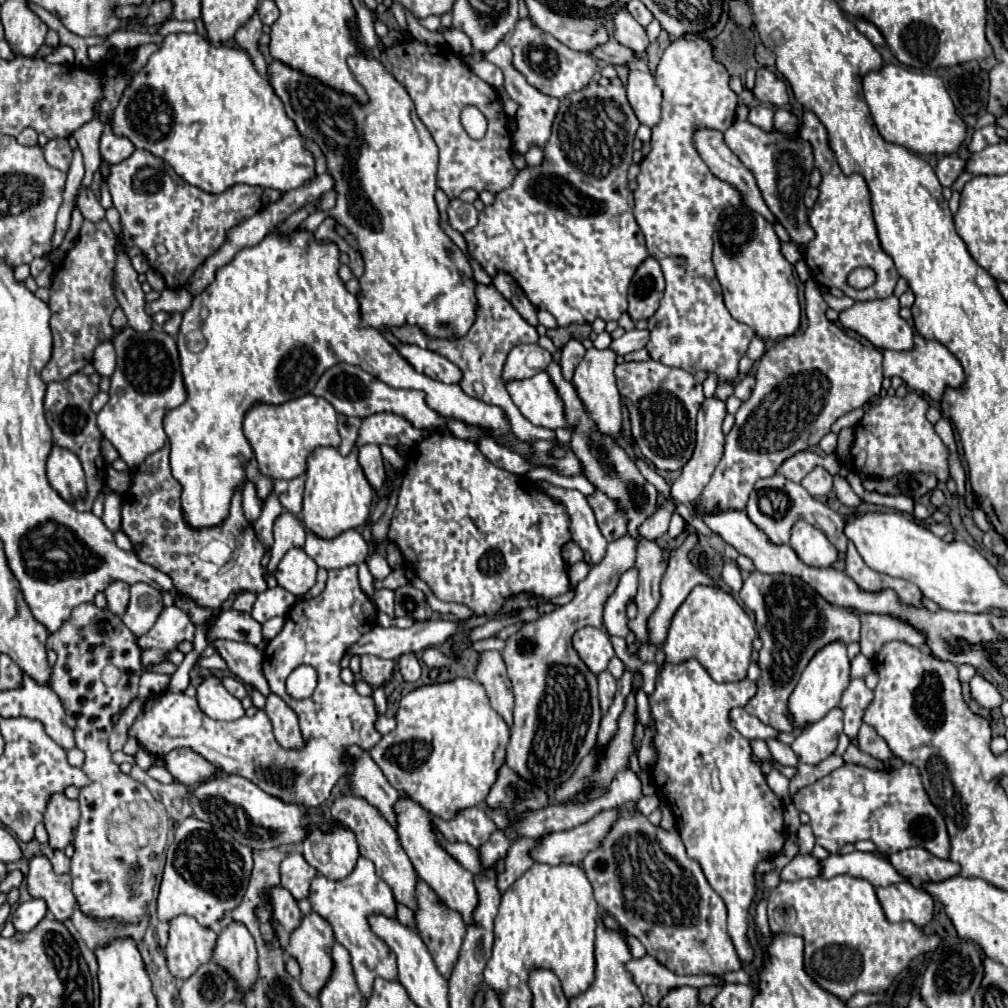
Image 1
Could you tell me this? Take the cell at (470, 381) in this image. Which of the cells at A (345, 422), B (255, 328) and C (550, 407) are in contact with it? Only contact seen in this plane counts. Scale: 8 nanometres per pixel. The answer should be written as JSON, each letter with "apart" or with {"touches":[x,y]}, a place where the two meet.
{"A":"apart","B":{"touches":[503,415]},"C":{"touches":[522,413]}}

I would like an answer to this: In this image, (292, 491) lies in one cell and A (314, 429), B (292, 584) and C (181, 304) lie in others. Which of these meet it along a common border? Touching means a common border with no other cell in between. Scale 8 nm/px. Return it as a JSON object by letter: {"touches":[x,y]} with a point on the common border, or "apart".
{"A":{"touches":[289,478]},"B":"apart","C":"apart"}

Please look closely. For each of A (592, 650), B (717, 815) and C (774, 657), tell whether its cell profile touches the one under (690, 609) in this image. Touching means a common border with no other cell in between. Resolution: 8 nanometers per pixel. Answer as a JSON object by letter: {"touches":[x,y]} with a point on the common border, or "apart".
{"A":"apart","B":{"touches":[705,670]},"C":{"touches":[755,629]}}

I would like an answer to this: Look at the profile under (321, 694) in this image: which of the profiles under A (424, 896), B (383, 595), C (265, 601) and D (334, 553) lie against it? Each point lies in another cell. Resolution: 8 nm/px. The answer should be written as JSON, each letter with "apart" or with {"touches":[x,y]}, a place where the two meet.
{"A":"apart","B":{"touches":[374,604]},"C":{"touches":[291,607]},"D":{"touches":[342,567]}}

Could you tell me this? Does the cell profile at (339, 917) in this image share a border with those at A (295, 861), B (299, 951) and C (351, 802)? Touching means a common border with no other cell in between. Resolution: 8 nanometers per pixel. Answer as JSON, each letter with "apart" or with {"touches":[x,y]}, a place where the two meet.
{"A":{"touches":[309,885]},"B":{"touches":[328,922]},"C":{"touches":[379,876]}}

